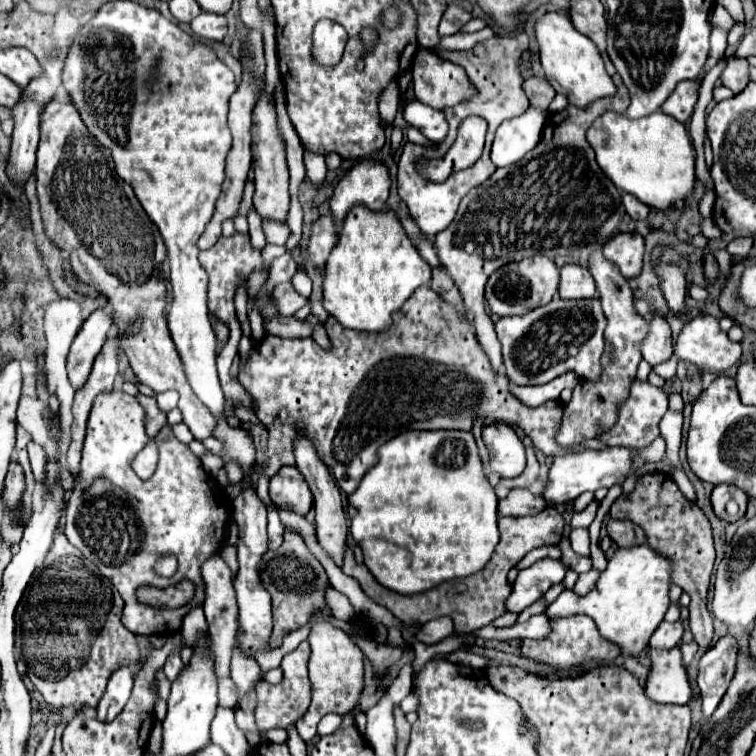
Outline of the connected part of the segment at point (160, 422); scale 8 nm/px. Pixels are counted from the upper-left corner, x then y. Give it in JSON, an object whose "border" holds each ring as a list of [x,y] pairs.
{"border":[[[138,395],[136,399],[138,399],[138,401],[142,403],[142,407],[146,409],[146,433],[148,433],[150,437],[158,435],[160,429],[162,429],[164,425],[168,425],[168,421],[166,421],[166,413],[162,413],[162,411],[158,409],[154,397]]]}

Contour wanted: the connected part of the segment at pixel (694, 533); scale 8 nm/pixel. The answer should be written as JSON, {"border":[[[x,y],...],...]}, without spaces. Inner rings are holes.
{"border":[[[646,473],[636,481],[636,487],[632,493],[622,495],[612,505],[612,517],[614,519],[628,519],[636,525],[640,525],[646,533],[646,543],[656,553],[664,555],[672,563],[672,583],[682,587],[692,601],[690,601],[690,631],[694,635],[694,641],[698,643],[696,661],[710,649],[710,641],[714,635],[712,625],[712,613],[708,611],[708,587],[710,587],[710,575],[714,565],[714,543],[712,543],[712,531],[706,515],[700,511],[700,507],[692,501],[688,501],[678,485],[674,483],[670,473]]]}

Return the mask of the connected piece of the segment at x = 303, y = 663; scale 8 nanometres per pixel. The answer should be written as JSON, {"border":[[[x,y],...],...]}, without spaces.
{"border":[[[307,640],[302,641],[294,651],[290,651],[288,655],[284,655],[282,659],[282,671],[284,677],[280,683],[272,685],[272,683],[260,683],[256,687],[256,709],[254,709],[254,719],[256,719],[256,727],[258,733],[264,735],[270,729],[276,727],[288,727],[292,723],[296,723],[308,709],[310,705],[310,680],[308,677],[308,661],[310,657],[310,645]]]}

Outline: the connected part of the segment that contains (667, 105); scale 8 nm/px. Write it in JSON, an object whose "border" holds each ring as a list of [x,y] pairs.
{"border":[[[682,81],[678,89],[664,101],[662,113],[674,117],[680,123],[686,123],[694,111],[698,99],[698,83],[696,81]]]}

